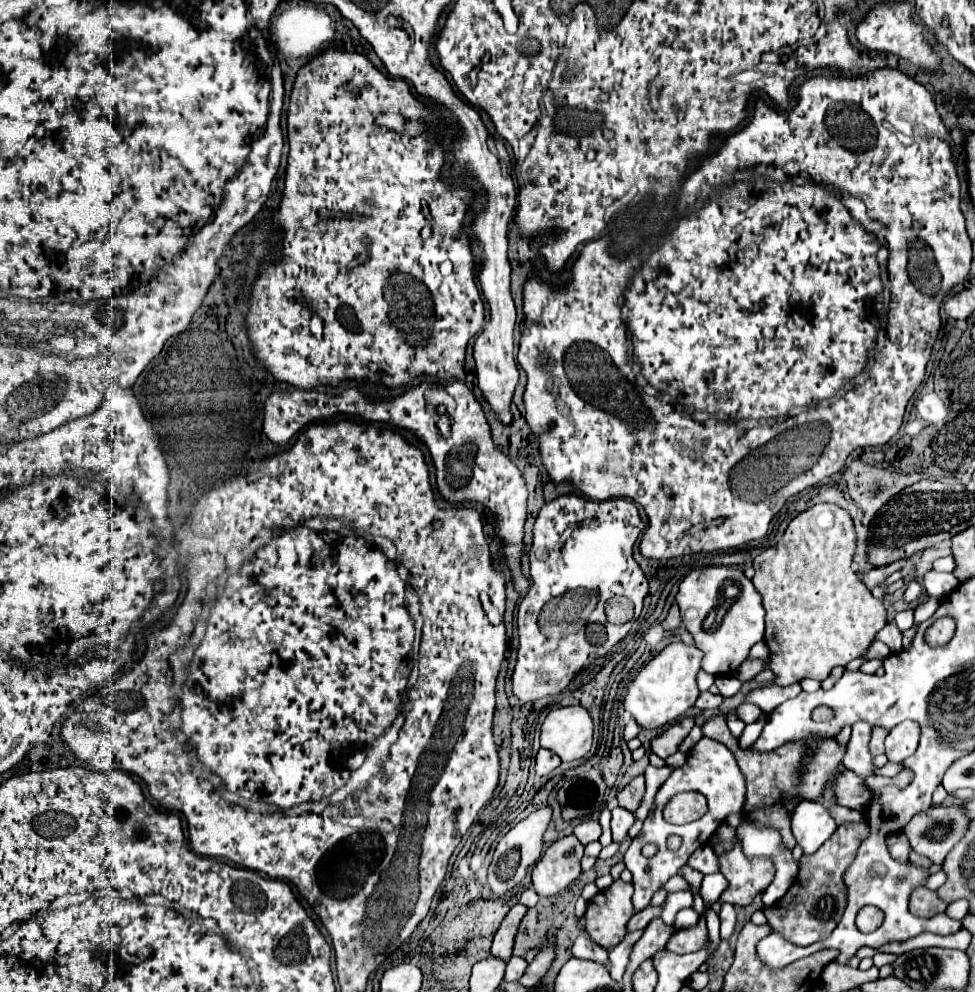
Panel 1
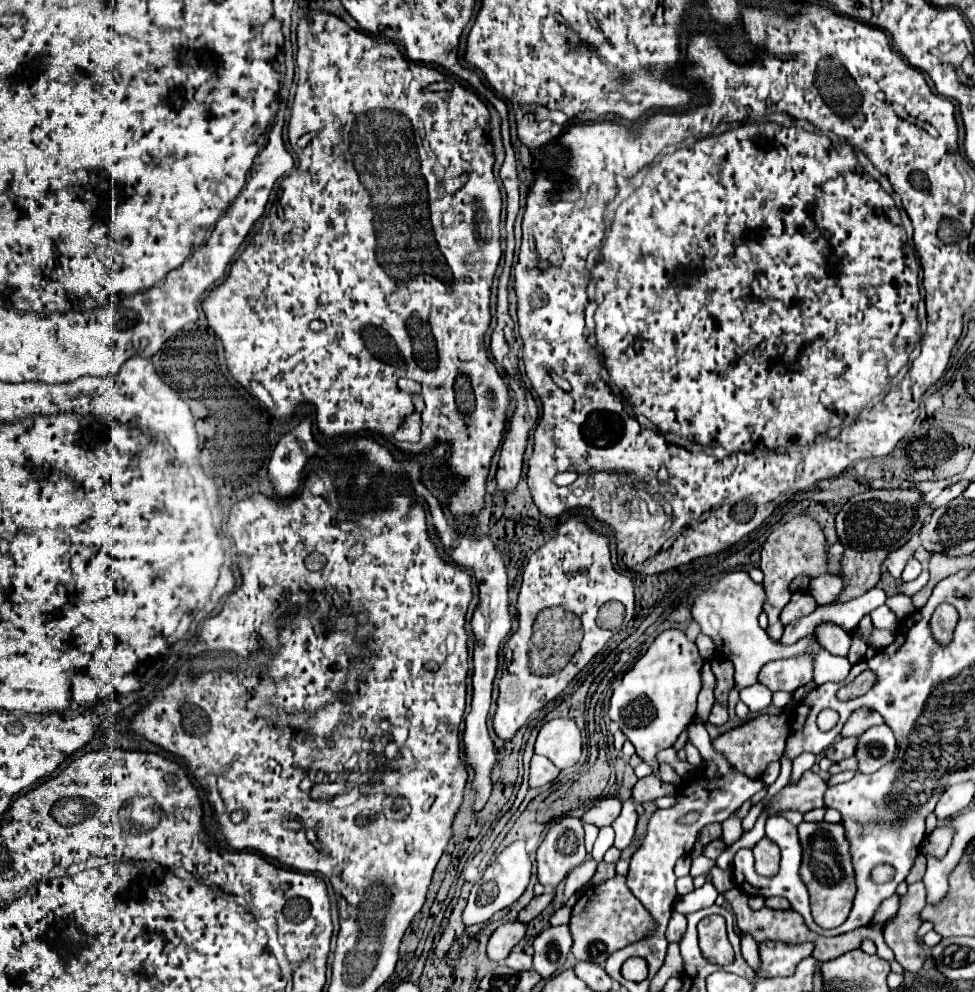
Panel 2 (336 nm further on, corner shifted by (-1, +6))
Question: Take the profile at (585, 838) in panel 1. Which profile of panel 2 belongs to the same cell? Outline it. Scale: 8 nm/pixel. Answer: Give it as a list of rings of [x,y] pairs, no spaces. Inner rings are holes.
[[[610,797],[610,799],[600,799],[596,805],[592,805],[592,807],[584,813],[582,821],[584,821],[584,823],[592,823],[592,825],[596,825],[596,827],[610,825],[610,823],[620,815],[620,807],[622,807],[622,803],[620,803],[618,799],[614,799],[614,797]]]

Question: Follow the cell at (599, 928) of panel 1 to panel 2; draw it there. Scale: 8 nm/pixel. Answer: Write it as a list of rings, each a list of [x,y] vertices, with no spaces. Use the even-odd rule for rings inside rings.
[[[616,875],[610,881],[588,887],[584,891],[584,895],[572,907],[570,931],[574,937],[572,955],[576,957],[576,961],[592,961],[604,965],[604,961],[614,951],[648,935],[648,931],[652,931],[652,917],[648,917],[644,905],[628,889],[626,877]]]

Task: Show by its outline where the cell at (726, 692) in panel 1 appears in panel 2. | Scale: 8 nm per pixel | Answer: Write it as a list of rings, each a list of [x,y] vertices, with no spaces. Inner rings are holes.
[[[760,683],[744,687],[740,691],[740,699],[750,707],[750,711],[762,711],[772,703],[772,693],[766,687],[760,687]]]

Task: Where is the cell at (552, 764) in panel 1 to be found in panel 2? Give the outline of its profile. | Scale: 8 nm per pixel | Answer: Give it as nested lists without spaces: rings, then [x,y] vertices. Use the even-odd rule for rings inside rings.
[[[534,755],[530,761],[530,787],[544,787],[548,783],[552,783],[558,775],[558,767],[542,757],[542,755]]]

